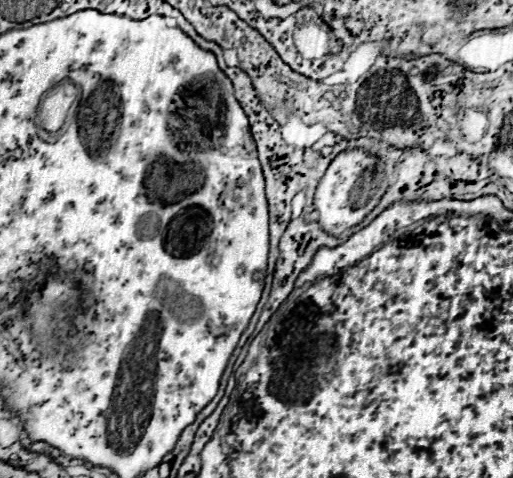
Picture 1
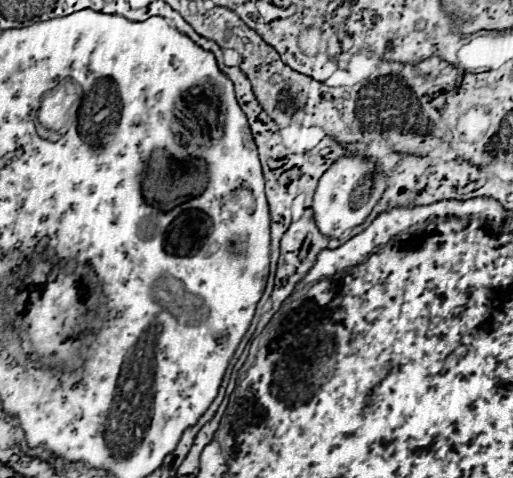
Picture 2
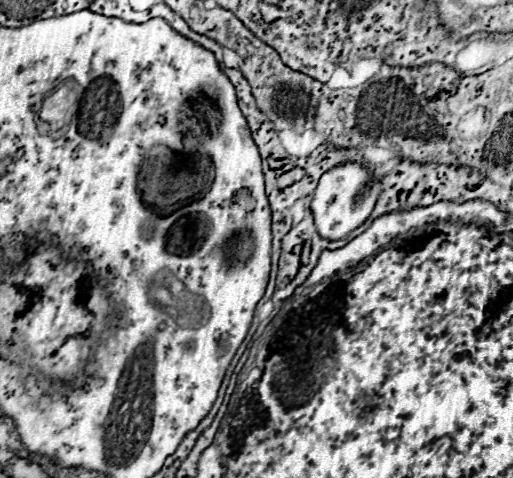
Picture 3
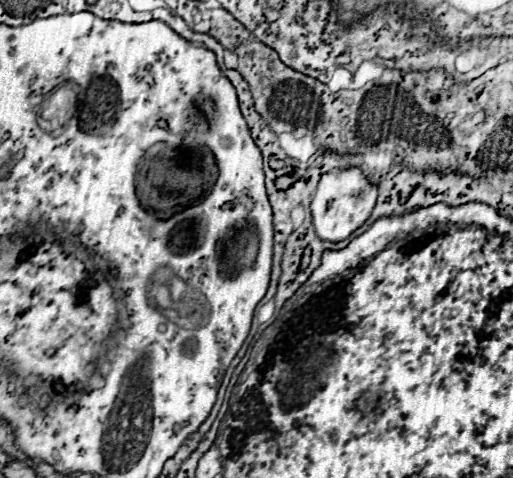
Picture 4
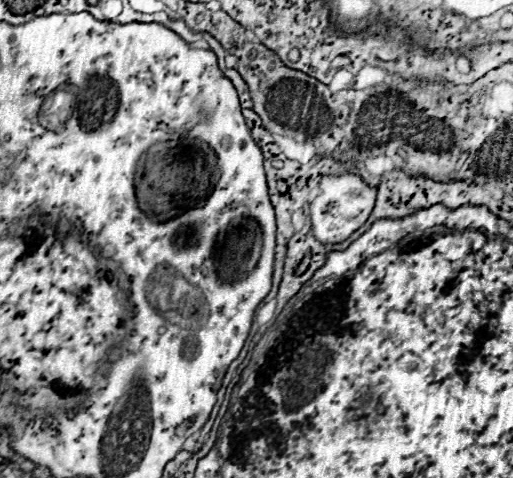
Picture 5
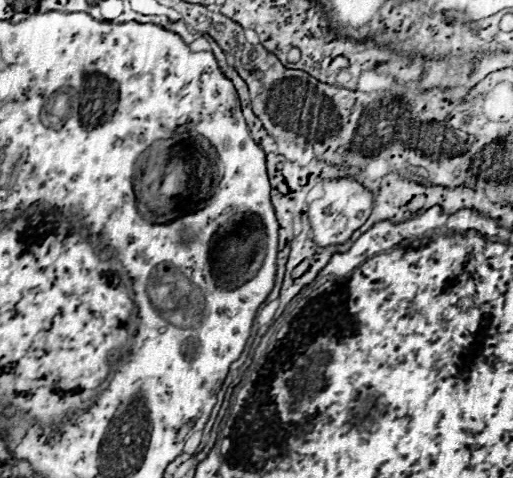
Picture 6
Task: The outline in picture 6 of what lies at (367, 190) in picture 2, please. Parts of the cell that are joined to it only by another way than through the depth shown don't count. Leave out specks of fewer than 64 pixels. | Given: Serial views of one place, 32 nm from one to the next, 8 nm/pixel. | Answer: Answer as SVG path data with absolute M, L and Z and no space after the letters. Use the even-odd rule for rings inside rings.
M346 176L340 180L326 180L324 182L324 196L314 200L308 210L310 226L312 226L312 240L320 244L320 248L326 246L338 246L350 240L354 230L358 230L370 216L374 196L368 192L362 184L358 184L354 178Z

